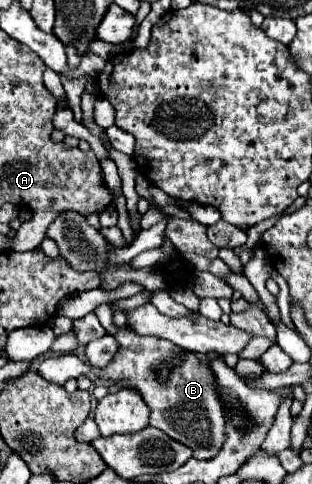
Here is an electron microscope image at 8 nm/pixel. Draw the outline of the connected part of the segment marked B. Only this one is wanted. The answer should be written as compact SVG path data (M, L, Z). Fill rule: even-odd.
M109 305L97 307L95 315L99 317L99 321L107 329L107 333L117 337L119 351L117 351L115 359L107 367L97 369L97 367L85 365L79 357L75 357L71 353L55 355L55 357L47 357L45 361L41 361L41 365L37 369L39 375L47 381L53 381L55 385L65 385L67 379L79 379L81 375L85 375L91 381L109 379L113 383L119 383L121 387L131 387L143 397L143 401L151 409L151 417L149 417L151 427L161 429L171 439L191 447L195 459L215 457L223 445L225 419L223 419L223 403L217 395L217 379L215 379L215 373L211 371L209 363L201 361L193 351L175 347L175 343L171 343L171 341L165 341L159 337L139 337L129 329L113 327L113 321L111 321L113 313L111 313ZM165 359L179 359L181 365L171 367L167 379L159 379L157 365L163 365Z

